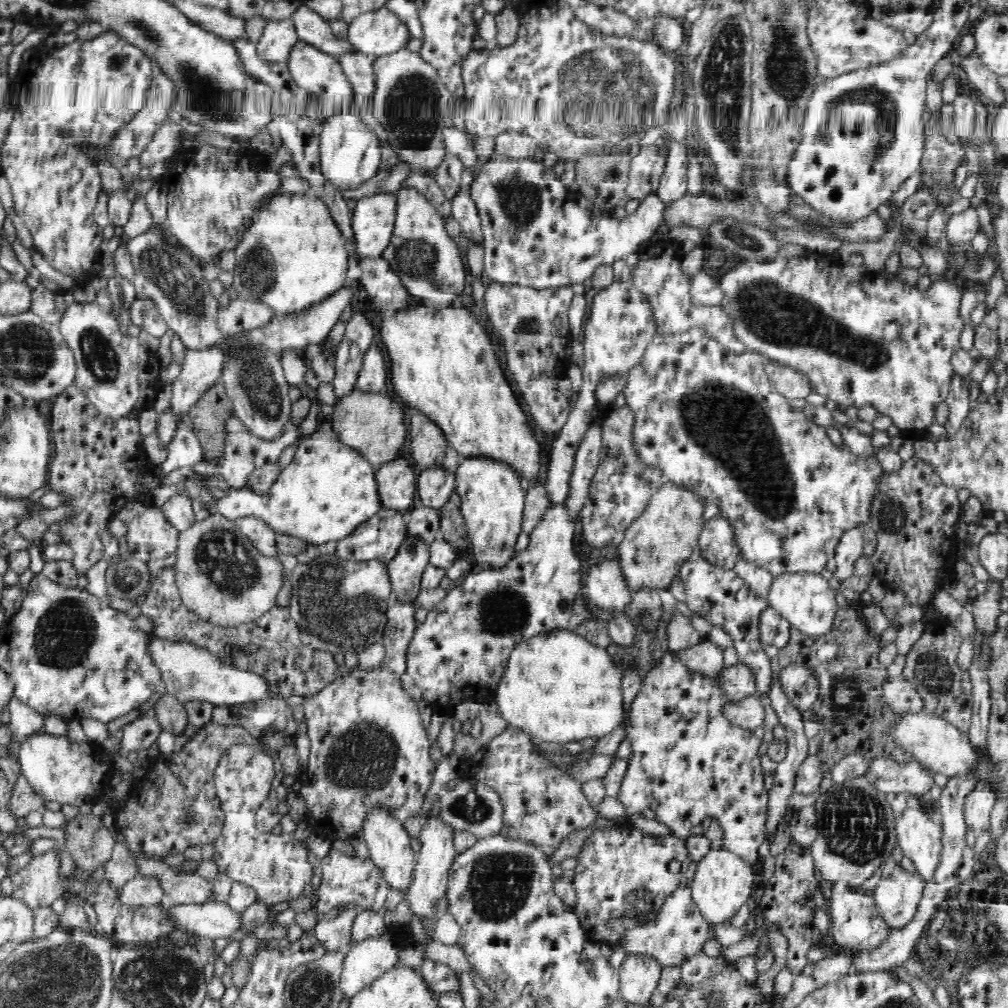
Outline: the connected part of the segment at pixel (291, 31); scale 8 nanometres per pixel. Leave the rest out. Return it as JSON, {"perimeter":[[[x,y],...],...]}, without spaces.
{"perimeter":[[[291,19],[270,21],[257,43],[260,59],[272,63],[288,62],[291,52],[300,42],[295,24]]]}

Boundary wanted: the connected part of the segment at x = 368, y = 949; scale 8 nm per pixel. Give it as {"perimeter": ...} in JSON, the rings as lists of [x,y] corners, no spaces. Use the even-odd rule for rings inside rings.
{"perimeter":[[[390,934],[352,943],[339,982],[346,1001],[399,963],[399,951]]]}

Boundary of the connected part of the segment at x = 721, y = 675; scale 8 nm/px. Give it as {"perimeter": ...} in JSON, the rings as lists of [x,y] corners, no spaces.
{"perimeter":[[[744,663],[723,666],[718,672],[718,687],[724,691],[726,700],[738,701],[756,693],[756,679]]]}

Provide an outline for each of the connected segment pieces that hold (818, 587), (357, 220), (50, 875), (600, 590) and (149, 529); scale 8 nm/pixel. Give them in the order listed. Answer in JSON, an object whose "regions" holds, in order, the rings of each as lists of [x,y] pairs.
{"regions":[[[[786,572],[778,575],[772,580],[767,600],[794,628],[810,636],[826,634],[832,628],[834,614],[839,608],[832,582],[827,581],[821,573]]],[[[394,193],[374,194],[357,199],[351,214],[352,248],[360,259],[381,258],[394,230]]],[[[53,849],[32,856],[31,861],[11,876],[12,897],[24,902],[31,909],[50,907],[62,897],[62,879],[60,879],[60,861]]],[[[602,561],[588,569],[584,582],[586,597],[597,608],[612,612],[622,612],[631,602],[633,593],[627,586],[622,569],[616,561]]],[[[160,507],[148,508],[126,526],[126,542],[132,558],[146,562],[162,560],[177,548],[179,531],[166,521]]]]}

